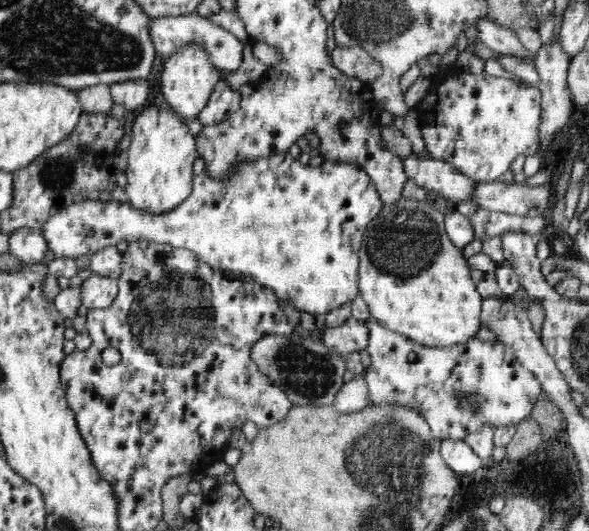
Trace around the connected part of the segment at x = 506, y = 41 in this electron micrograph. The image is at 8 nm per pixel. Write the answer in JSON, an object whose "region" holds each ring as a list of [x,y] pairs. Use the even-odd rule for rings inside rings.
{"region":[[[486,17],[477,23],[477,28],[479,28],[481,41],[489,49],[500,55],[510,55],[519,60],[519,62],[536,66],[537,54],[527,51],[515,32],[499,27],[492,21],[488,21]]]}

